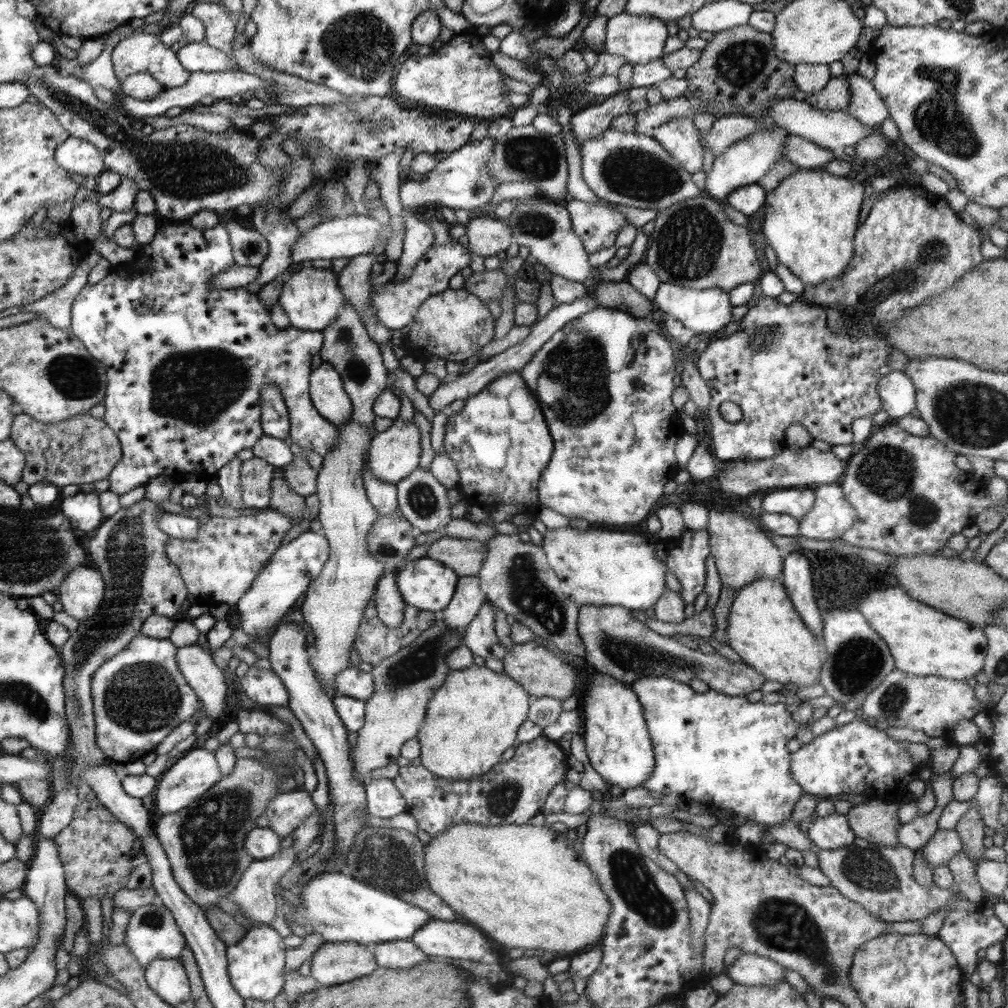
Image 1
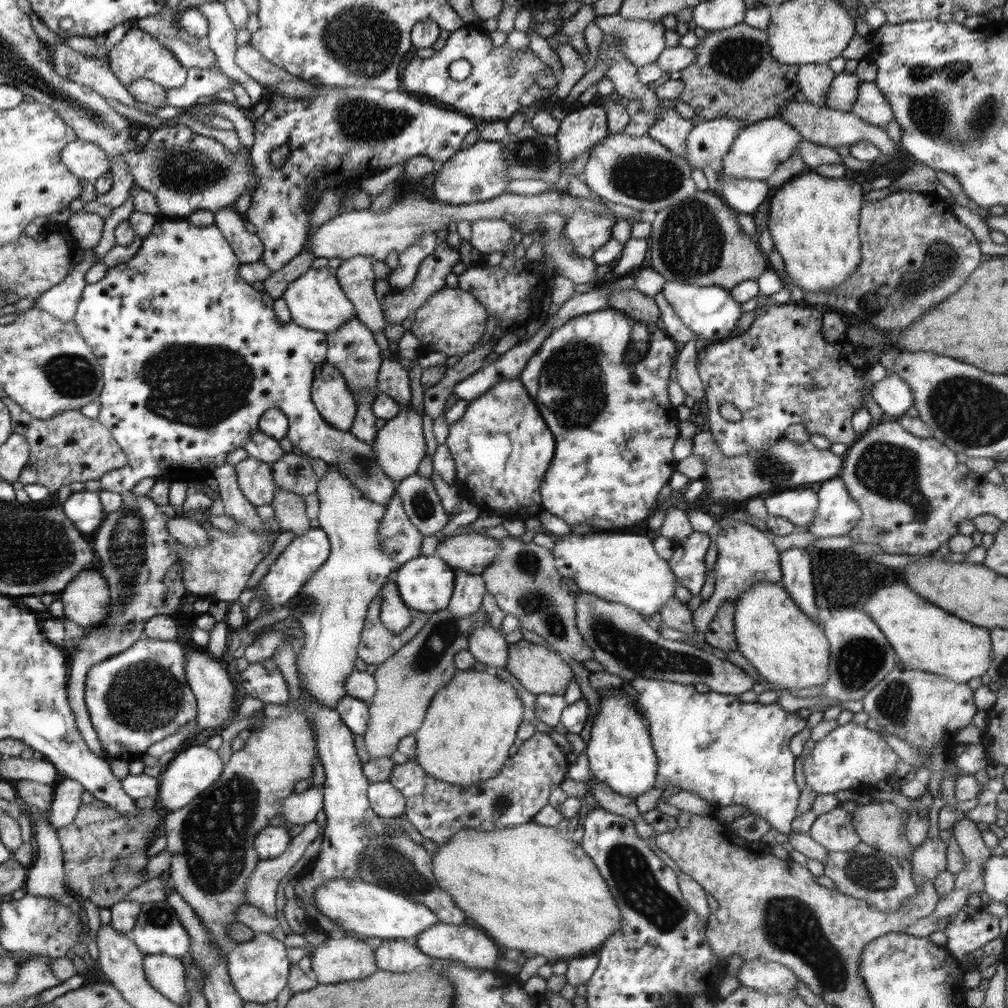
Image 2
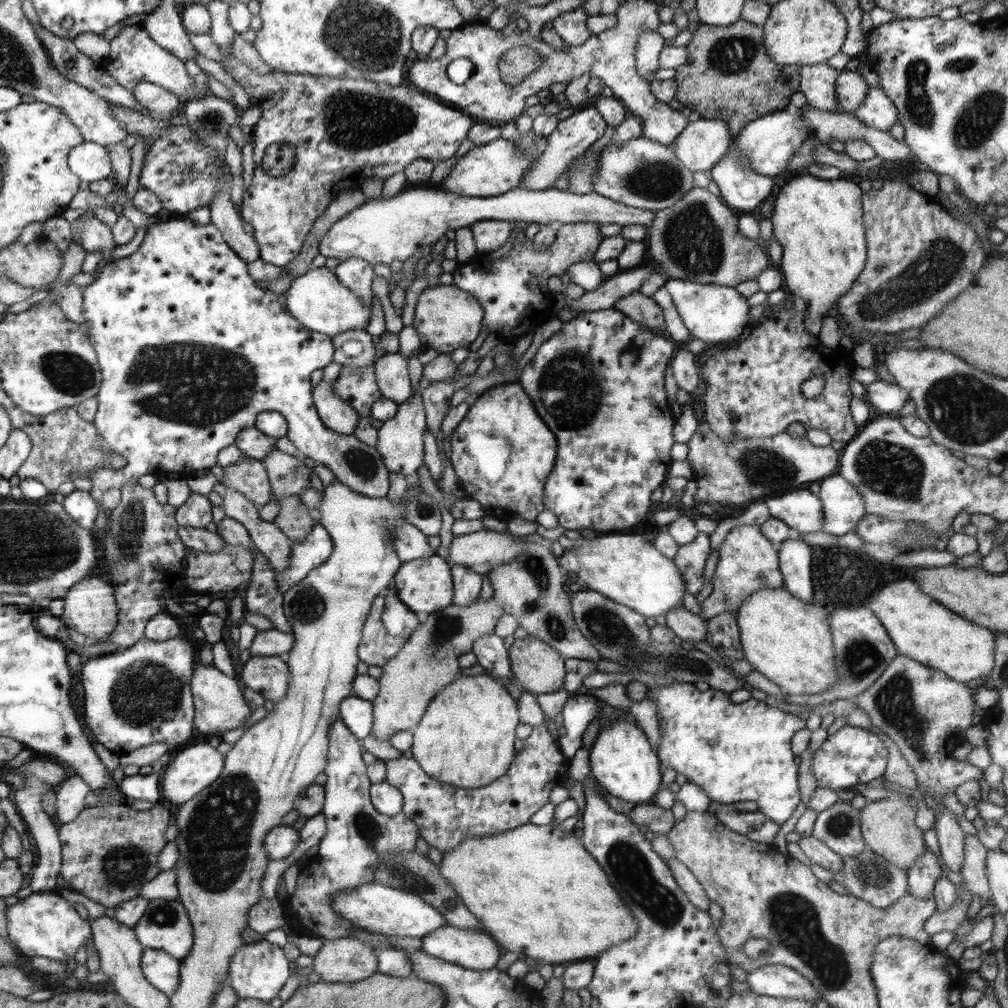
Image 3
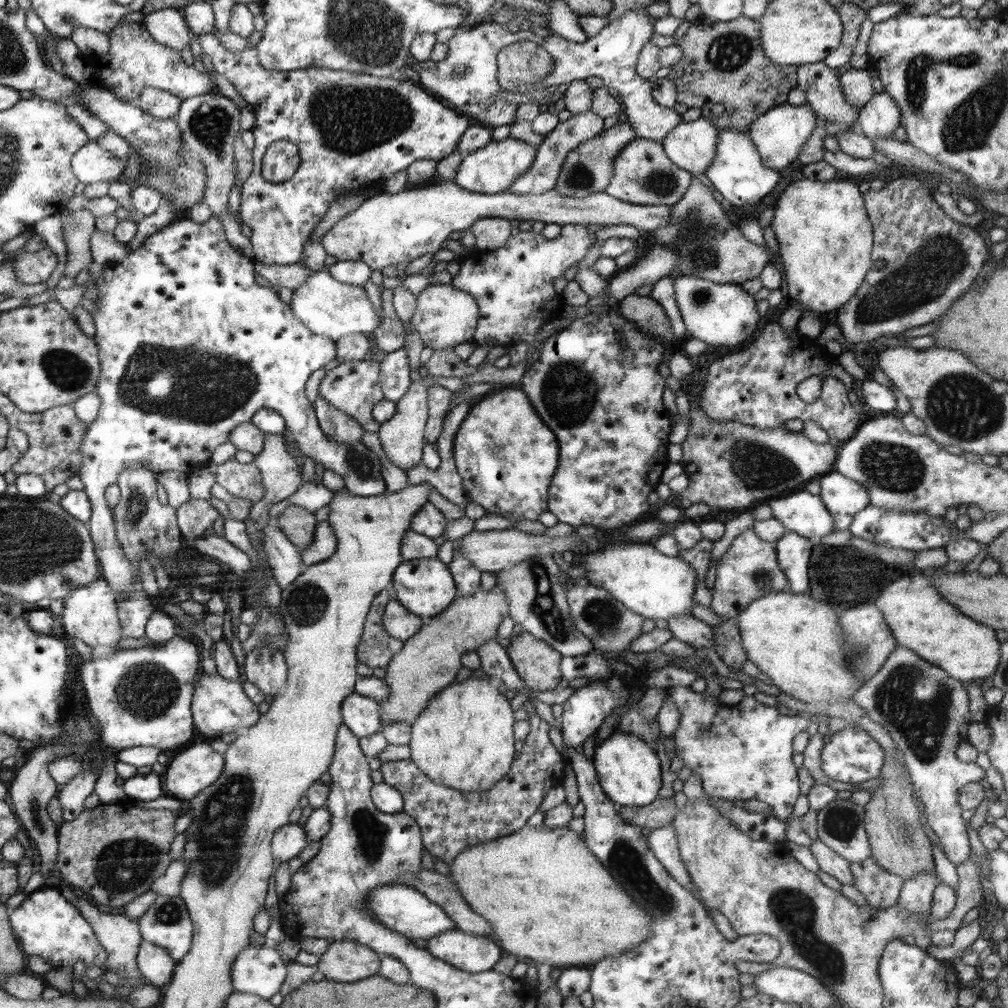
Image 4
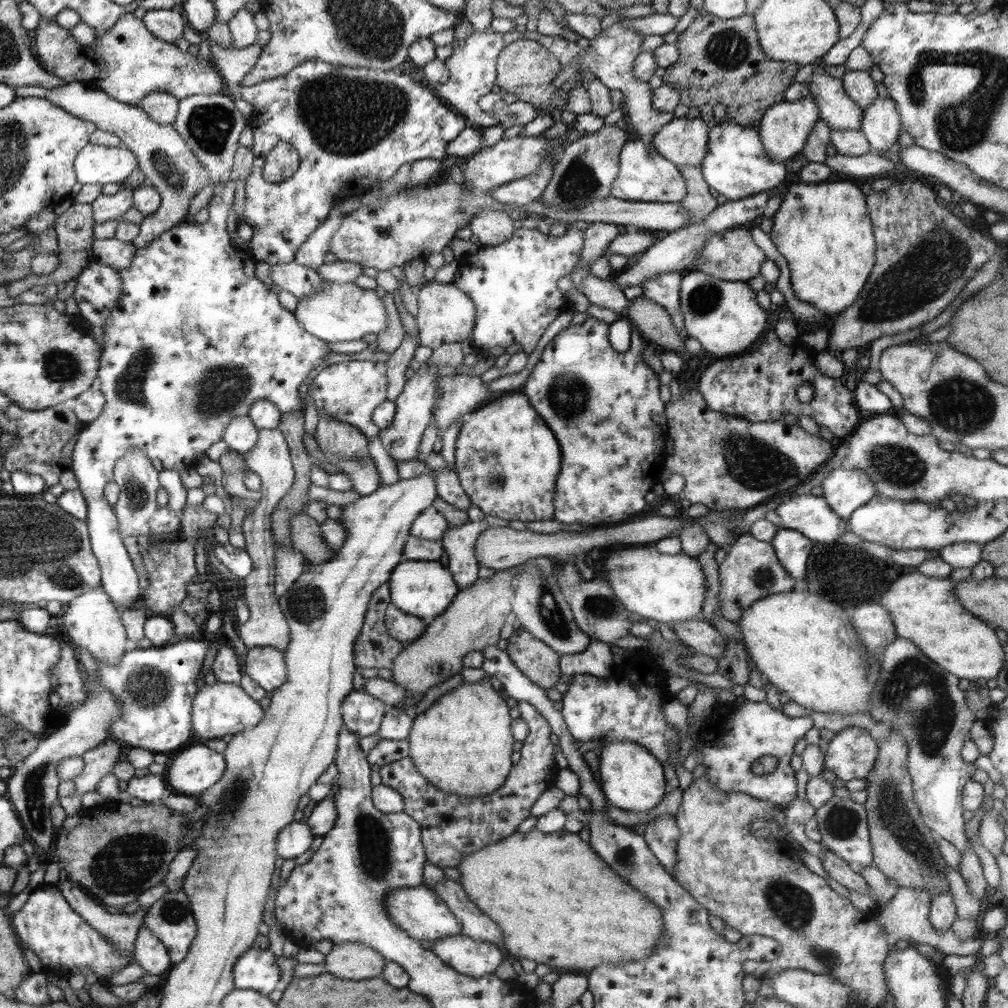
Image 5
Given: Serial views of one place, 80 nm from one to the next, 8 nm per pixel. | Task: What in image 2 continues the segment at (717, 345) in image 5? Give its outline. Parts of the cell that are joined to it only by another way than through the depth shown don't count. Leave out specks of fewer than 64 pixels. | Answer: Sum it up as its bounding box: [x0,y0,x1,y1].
[661,280,743,342]

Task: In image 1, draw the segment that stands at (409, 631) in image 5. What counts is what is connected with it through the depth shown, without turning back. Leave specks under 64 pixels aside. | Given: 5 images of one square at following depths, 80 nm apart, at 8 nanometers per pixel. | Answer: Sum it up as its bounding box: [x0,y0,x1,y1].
[372,569,410,628]

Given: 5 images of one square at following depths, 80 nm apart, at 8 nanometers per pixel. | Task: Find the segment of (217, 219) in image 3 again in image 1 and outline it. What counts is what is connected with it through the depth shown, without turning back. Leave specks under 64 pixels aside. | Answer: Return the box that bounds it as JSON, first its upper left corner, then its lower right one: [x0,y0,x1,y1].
[220,218,268,267]

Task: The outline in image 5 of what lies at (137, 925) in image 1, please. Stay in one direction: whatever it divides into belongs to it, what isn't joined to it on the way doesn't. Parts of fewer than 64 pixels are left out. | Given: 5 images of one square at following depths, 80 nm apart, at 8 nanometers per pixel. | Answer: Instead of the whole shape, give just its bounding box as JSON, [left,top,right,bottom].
[144,890,197,963]

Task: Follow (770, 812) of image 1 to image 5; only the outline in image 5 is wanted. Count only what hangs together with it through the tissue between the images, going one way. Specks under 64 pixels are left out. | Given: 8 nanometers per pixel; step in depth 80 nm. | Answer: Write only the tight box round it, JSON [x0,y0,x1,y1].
[688,701,814,810]

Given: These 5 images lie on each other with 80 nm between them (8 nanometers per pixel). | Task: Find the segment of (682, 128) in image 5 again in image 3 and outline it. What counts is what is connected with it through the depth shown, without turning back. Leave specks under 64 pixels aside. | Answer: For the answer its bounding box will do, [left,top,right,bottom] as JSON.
[670,117,734,174]

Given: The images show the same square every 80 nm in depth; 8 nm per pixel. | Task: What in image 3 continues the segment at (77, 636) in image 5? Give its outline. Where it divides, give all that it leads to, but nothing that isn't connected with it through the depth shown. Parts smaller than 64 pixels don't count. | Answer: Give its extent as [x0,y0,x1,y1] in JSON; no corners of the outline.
[60,575,117,643]

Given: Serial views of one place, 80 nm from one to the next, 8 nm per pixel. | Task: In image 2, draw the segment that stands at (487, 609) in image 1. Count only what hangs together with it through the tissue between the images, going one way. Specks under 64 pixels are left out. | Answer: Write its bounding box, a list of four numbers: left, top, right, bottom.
[468,622,509,675]

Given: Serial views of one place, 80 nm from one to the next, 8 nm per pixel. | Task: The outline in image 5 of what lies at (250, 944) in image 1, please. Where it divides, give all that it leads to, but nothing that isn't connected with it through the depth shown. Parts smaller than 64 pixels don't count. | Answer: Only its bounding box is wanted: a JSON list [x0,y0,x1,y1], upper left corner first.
[233,947,280,995]

